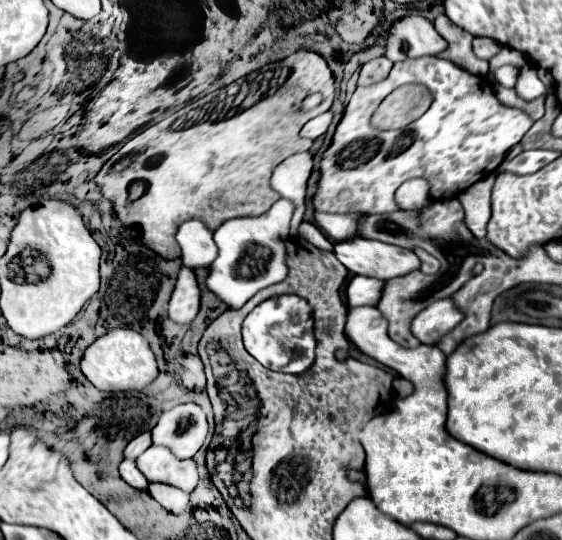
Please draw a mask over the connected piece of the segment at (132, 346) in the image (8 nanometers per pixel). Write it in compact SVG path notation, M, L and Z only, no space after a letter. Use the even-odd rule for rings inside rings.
M111 329L85 349L81 371L99 391L141 391L157 377L157 361L141 333L133 329Z

